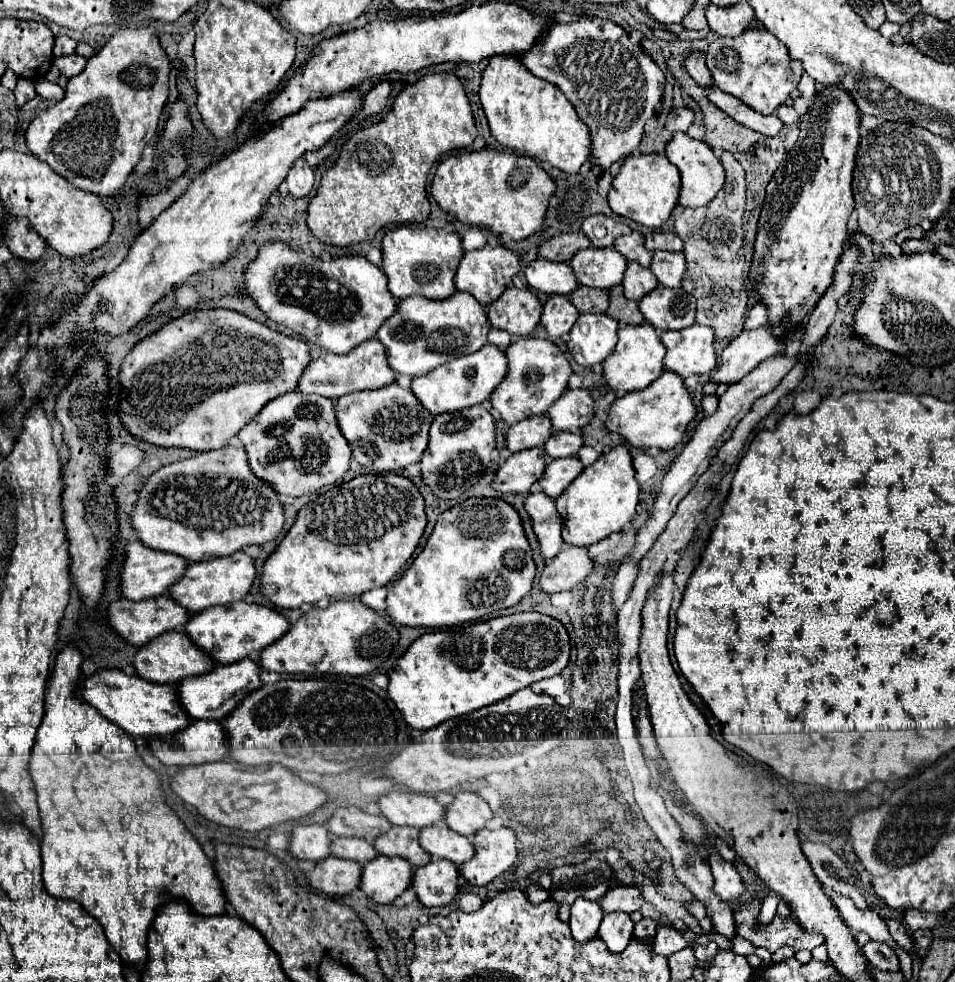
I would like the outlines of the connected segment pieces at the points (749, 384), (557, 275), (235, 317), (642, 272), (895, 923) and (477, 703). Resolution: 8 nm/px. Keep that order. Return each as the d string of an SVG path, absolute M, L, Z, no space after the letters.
M777 354L777 356L771 356L771 358L763 360L763 362L761 362L753 372L749 372L741 382L737 382L737 384L733 384L733 386L727 388L727 392L719 398L719 406L717 406L717 410L715 410L713 416L703 418L703 420L697 424L697 428L695 428L691 440L685 444L683 452L671 462L671 468L669 468L669 472L665 474L663 482L661 482L661 490L659 490L659 494L657 494L657 498L655 498L655 502L653 502L651 518L637 530L633 550L621 560L621 564L619 564L617 572L615 572L615 580L613 580L613 614L617 614L619 608L625 604L625 600L627 600L627 596L629 596L633 584L635 584L635 578L639 576L639 570L641 570L639 562L641 562L641 560L645 558L645 554L651 550L651 546L653 546L653 542L657 540L657 536L665 530L667 522L671 520L671 516L673 516L675 510L677 510L677 504L689 494L689 490L697 484L699 476L709 468L711 458L713 458L713 456L719 452L719 448L731 438L731 432L735 430L735 426L739 424L739 420L751 410L753 402L755 402L757 398L765 396L767 392L771 392L771 390L781 382L781 378L793 368L795 362L797 362L795 356L793 356L793 358L787 358L787 356L783 356L783 354Z
M545 258L533 260L525 268L527 284L545 294L571 294L577 288L577 278L569 264L551 262Z
M213 308L213 310L187 310L183 316L173 318L171 322L167 322L165 326L161 326L157 332L145 336L143 340L139 340L131 352L123 358L121 368L119 368L119 376L121 376L121 392L123 392L123 402L117 408L117 416L121 420L121 424L129 430L129 434L133 438L139 438L143 442L155 444L155 446L163 446L163 448L185 448L191 452L209 452L209 450L217 450L223 446L223 442L227 442L231 436L235 436L269 400L293 392L297 390L297 382L303 374L303 370L309 366L311 356L309 356L309 346L303 340L297 338L289 338L283 336L271 328L267 328L261 322L255 322L239 312L233 310L221 310L221 308Z
M627 262L627 270L625 270L625 278L621 282L625 298L639 302L645 294L649 294L651 290L657 288L657 278L653 276L651 270L641 268L637 262Z
M883 916L883 920L885 920L885 924L887 924L887 928L889 928L889 934L893 936L893 940L895 940L901 948L905 948L907 952L911 952L913 938L909 936L905 924L899 922L899 920L895 920L895 918L885 918L885 916Z
M519 612L519 614L507 614L507 616L497 616L497 618L491 618L491 620L485 620L485 622L475 622L475 624L469 624L469 626L463 626L463 630L439 630L439 632L425 632L421 634L405 652L403 656L397 660L397 664L393 666L393 670L387 672L389 676L389 688L387 688L387 694L389 698L395 702L395 708L403 714L403 720L407 722L407 726L415 728L415 730L429 730L431 726L439 726L441 722L445 722L447 718L453 718L453 716L461 716L461 714L467 714L467 712L473 712L473 710L479 710L483 706L489 706L489 704L495 704L511 694L515 694L517 690L521 688L527 688L529 684L533 682L539 682L543 678L551 678L551 676L557 676L561 674L561 670L567 666L569 662L569 636L567 636L567 630L565 626L551 618L551 616L545 616L545 614L539 614L539 612Z

